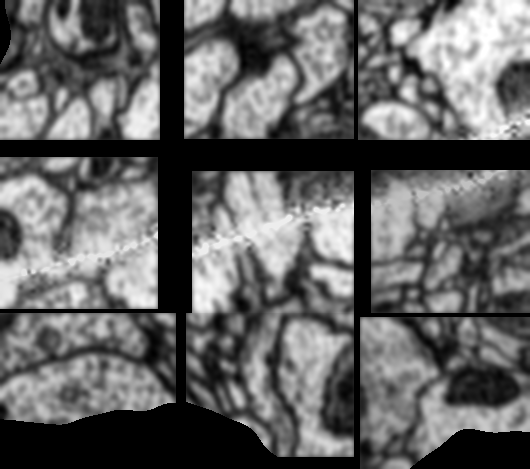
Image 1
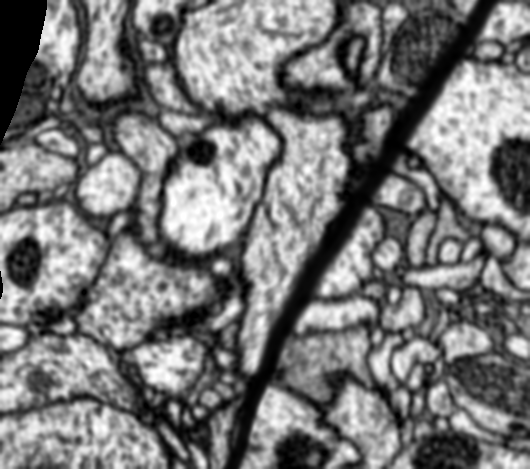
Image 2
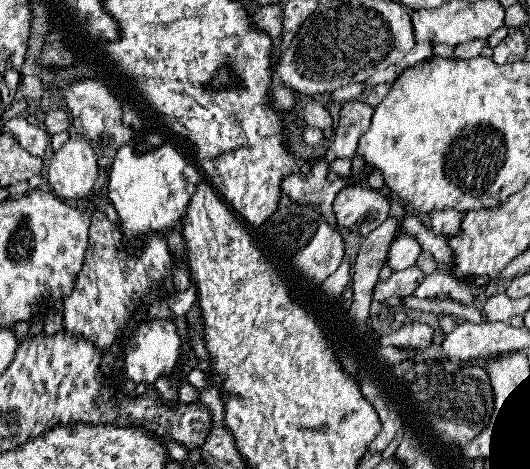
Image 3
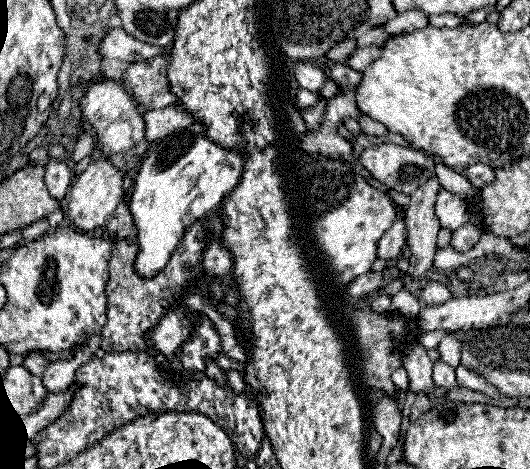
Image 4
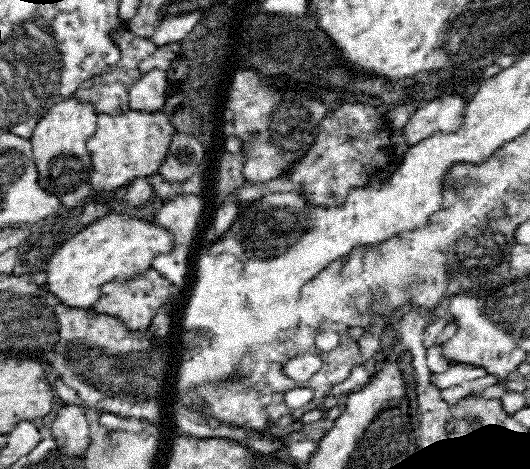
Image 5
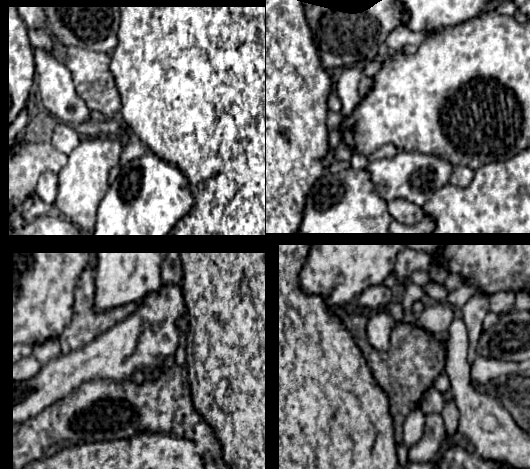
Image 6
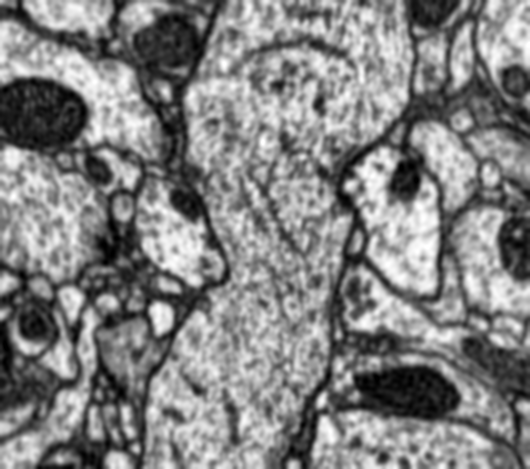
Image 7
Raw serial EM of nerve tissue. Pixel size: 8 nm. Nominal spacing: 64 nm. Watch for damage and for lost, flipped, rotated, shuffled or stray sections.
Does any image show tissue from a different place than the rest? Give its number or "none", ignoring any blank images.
5

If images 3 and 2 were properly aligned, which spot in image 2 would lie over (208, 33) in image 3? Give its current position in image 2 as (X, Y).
(304, 12)

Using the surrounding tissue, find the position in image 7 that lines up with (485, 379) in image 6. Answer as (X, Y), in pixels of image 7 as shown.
(63, 371)

